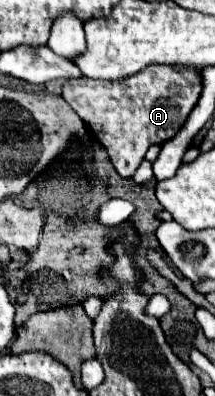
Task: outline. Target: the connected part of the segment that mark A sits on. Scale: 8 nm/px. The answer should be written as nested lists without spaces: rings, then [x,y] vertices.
[[[153,65],[129,79],[95,81],[67,79],[63,99],[73,107],[81,121],[97,135],[97,141],[111,155],[111,163],[121,177],[131,177],[151,145],[171,139],[193,109],[193,69]]]

